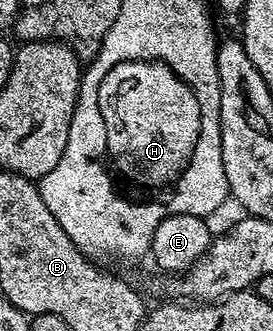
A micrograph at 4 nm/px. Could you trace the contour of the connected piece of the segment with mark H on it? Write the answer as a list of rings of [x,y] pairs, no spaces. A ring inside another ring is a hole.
[[[125,61],[110,71],[100,86],[99,104],[109,130],[109,153],[115,168],[143,182],[167,181],[182,168],[190,154],[200,120],[197,92],[190,88],[162,61]]]

